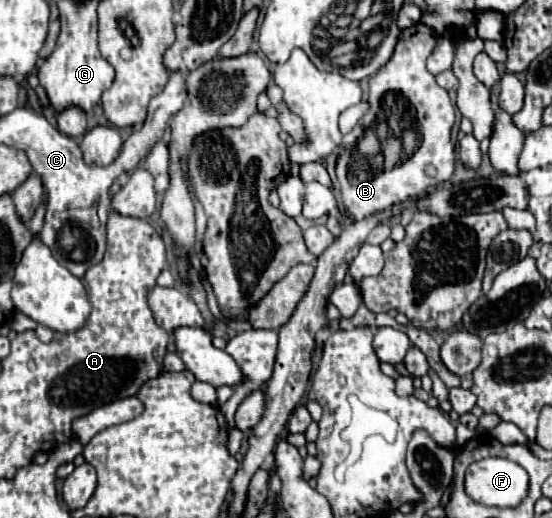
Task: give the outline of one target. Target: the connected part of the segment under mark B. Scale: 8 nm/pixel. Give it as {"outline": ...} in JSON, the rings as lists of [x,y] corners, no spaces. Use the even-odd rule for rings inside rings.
{"outline":[[[414,23],[412,27],[404,29],[400,33],[392,59],[368,83],[370,85],[370,95],[368,95],[370,109],[358,121],[358,125],[348,135],[344,135],[342,139],[344,151],[340,147],[338,163],[336,163],[336,177],[340,181],[340,199],[344,203],[346,217],[350,221],[360,221],[378,211],[386,211],[392,205],[400,205],[408,199],[416,199],[416,195],[422,195],[430,187],[436,187],[444,183],[446,179],[450,179],[454,171],[456,155],[454,155],[454,145],[450,139],[450,131],[454,125],[454,107],[450,103],[446,89],[442,89],[436,83],[434,75],[430,75],[426,69],[426,59],[432,53],[436,39],[438,35],[432,31],[432,27],[424,23]],[[368,133],[372,133],[372,137],[376,137],[380,143],[380,151],[384,157],[382,169],[374,169],[374,157],[360,149],[362,137],[366,137]]]}

